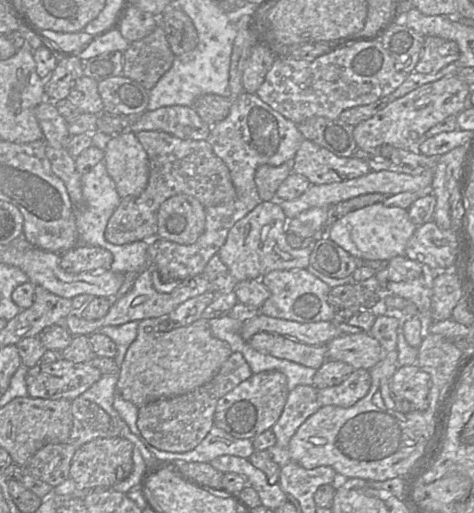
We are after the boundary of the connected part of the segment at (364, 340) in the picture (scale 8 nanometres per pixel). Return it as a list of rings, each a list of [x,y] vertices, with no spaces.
[[[366,332],[341,334],[328,344],[327,360],[341,361],[354,369],[369,370],[384,357],[380,343]]]

